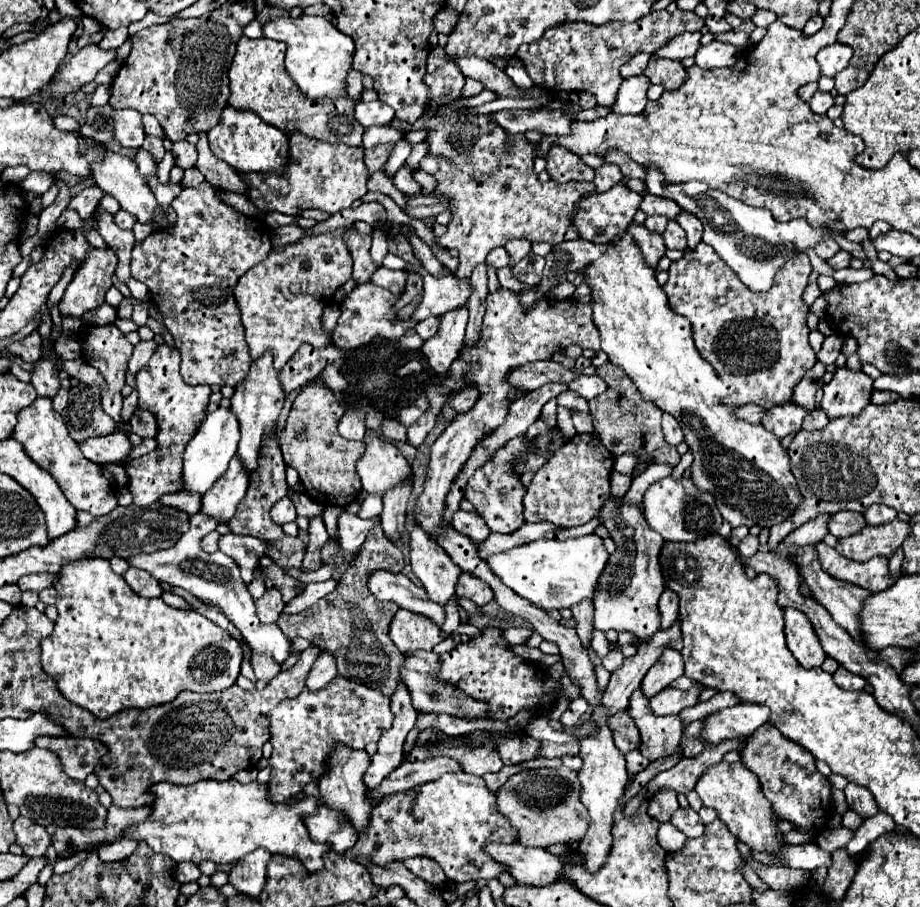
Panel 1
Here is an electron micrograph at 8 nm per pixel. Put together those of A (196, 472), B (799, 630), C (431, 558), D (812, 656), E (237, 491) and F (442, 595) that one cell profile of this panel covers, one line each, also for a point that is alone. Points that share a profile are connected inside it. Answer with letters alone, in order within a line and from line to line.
A
B D
C F
E

